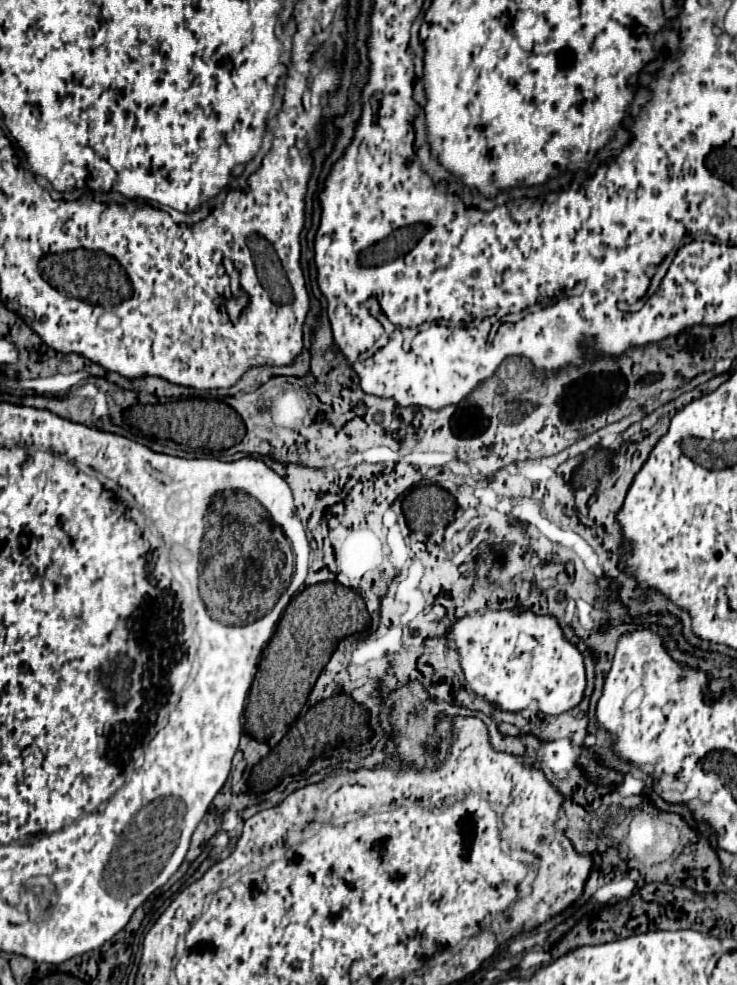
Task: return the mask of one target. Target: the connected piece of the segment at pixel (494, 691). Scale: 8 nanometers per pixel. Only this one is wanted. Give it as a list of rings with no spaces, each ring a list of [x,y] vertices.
[[[478,611],[458,619],[446,639],[462,657],[462,669],[476,697],[508,711],[522,711],[532,701],[546,715],[574,709],[584,693],[586,675],[582,655],[570,645],[556,619],[530,615],[530,611]]]

